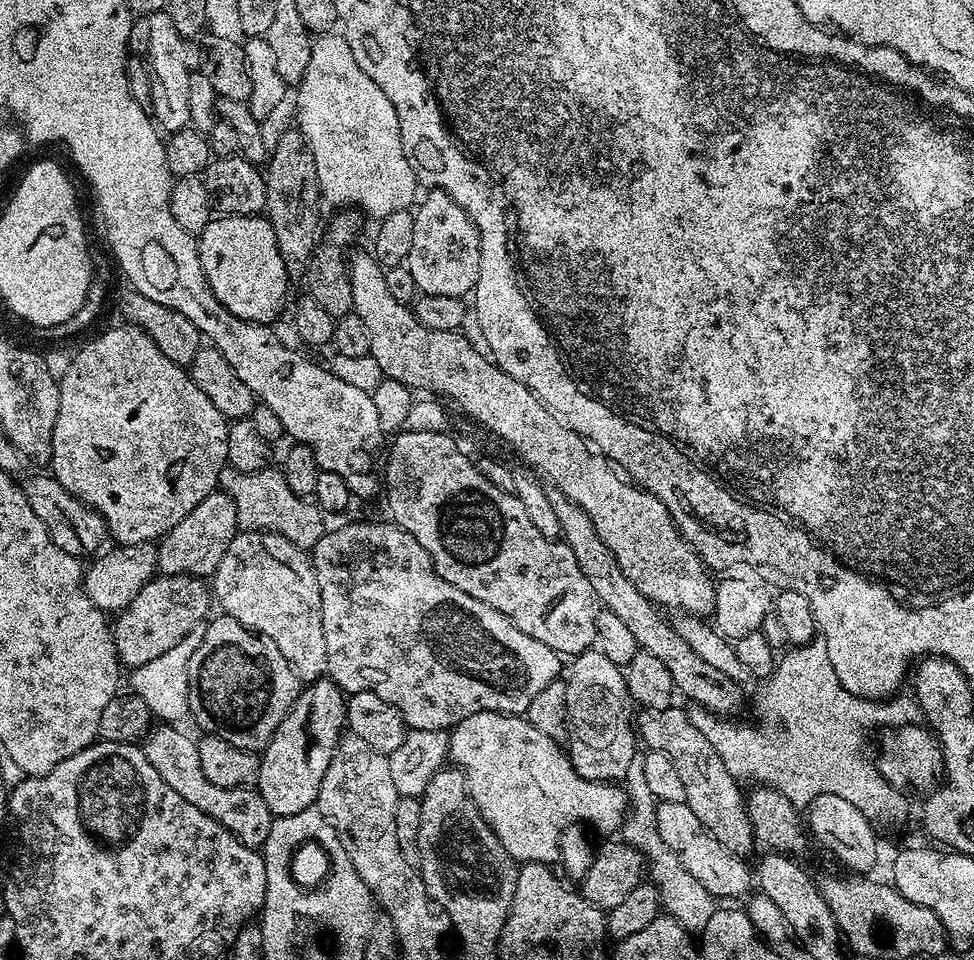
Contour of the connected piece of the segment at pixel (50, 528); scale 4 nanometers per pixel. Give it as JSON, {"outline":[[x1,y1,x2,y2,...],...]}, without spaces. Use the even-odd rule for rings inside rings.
{"outline":[[28,476,22,480,22,487,26,494,26,502,30,502,30,510,34,510,38,518,42,518,46,534,50,534,54,546,66,550,66,554,77,558,92,558,109,543,108,527,102,514,95,512,86,502,74,498,74,494,63,488,55,476]]}

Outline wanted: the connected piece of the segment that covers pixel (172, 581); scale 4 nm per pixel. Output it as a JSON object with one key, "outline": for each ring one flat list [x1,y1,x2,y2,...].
{"outline":[[157,575,142,590,138,598,130,602,115,617,112,638,116,641,116,655,125,669,133,670,151,662,160,654,173,649,192,629,194,622,209,615,210,588,203,579,194,576]]}

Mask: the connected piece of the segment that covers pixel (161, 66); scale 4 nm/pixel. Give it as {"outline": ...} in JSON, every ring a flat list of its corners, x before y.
{"outline":[[167,11,145,12,132,22,128,47,135,55,143,56,155,84,152,90,151,115,165,133,171,134,190,125,190,78,193,69,188,68,189,45,174,30]]}

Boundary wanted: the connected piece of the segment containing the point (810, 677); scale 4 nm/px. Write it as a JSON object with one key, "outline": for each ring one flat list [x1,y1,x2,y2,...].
{"outline":[[822,638,785,651,779,657,771,676,761,684,764,685,756,692,756,716,760,719,757,728,752,724,735,724,735,719,717,716,707,708,692,706,687,709,694,726,698,726,702,734,706,734,710,746,718,750,718,758,726,762,726,770,730,770,735,780,756,780,752,782,780,791,797,810,807,809,809,802,818,794,838,794,838,798,846,798,846,802,858,806,858,810,862,810,862,814,866,814,873,825,900,824,907,818,908,800,904,797,907,795,886,778,882,778,875,763,860,753,860,747,864,744,864,735,871,728,884,730,889,726,900,728,903,724,913,723,914,700,911,695,897,694,887,702,881,702,864,700,850,694,850,690,846,690,842,682,838,682,838,674,834,674,834,666,830,666,828,643]]}

